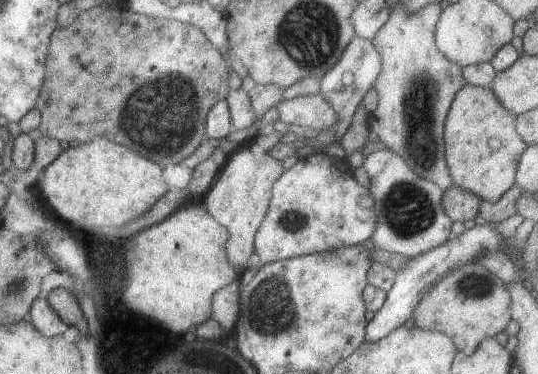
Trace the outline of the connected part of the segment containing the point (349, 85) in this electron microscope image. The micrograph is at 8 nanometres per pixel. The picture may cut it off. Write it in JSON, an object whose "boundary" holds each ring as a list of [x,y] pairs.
{"boundary":[[[355,37],[343,52],[343,57],[320,79],[320,92],[324,98],[333,106],[338,115],[338,128],[336,135],[342,137],[352,124],[355,112],[365,94],[374,87],[375,80],[382,68],[382,57],[375,49],[371,40]]]}

